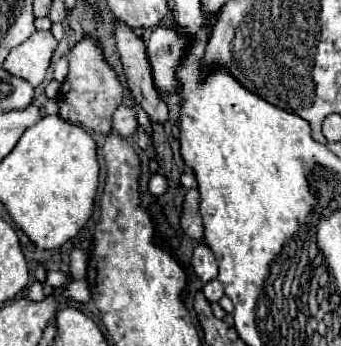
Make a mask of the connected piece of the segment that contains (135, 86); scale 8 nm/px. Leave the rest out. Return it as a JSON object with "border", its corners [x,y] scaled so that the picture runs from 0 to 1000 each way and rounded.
{"border":[[[352,55],[334,66],[334,107],[340,107],[340,142],[364,194],[364,217],[375,234],[375,257],[393,275],[393,286],[422,309],[422,321],[440,332],[446,350],[487,350],[493,344],[493,309],[452,257],[446,240],[446,205],[428,165],[422,118],[393,95],[387,78],[370,78]]]}

